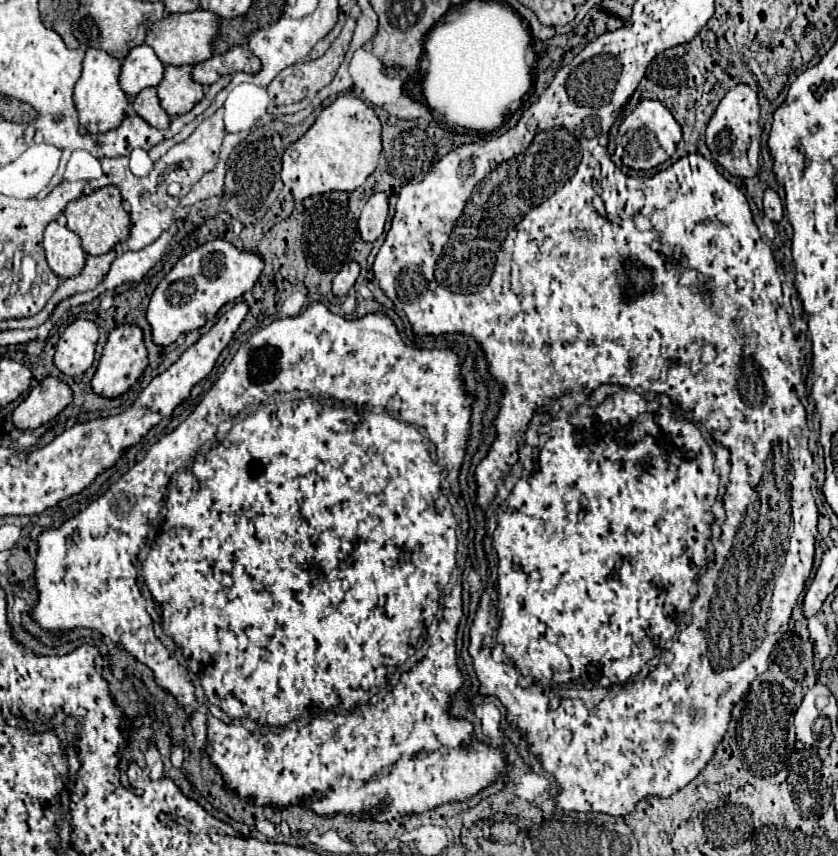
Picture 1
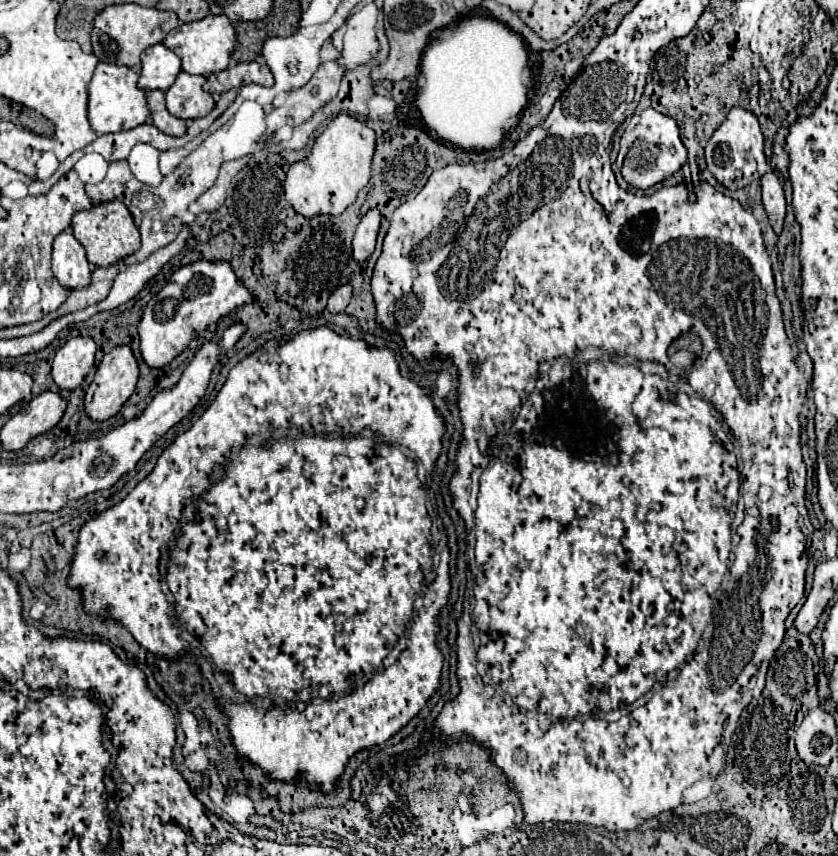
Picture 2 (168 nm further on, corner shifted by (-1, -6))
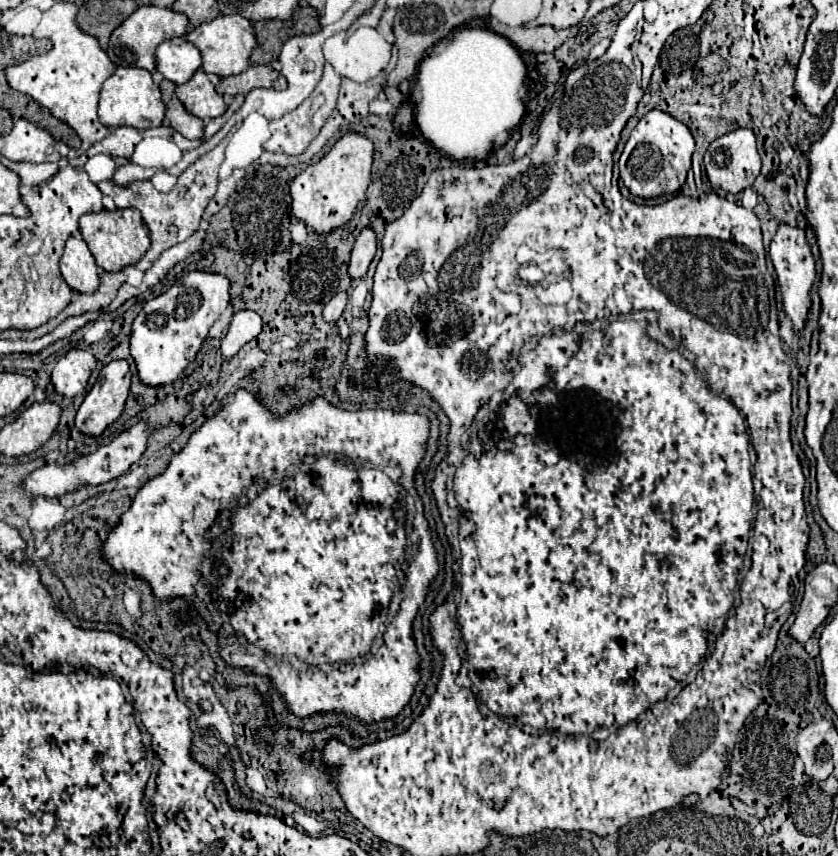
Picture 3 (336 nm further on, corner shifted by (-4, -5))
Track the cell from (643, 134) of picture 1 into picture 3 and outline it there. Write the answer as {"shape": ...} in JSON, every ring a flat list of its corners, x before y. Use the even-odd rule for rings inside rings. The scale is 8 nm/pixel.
{"shape":[[651,110,639,120,625,144,625,150,619,160,621,180,627,186,627,190,639,198,673,194,681,188,681,184,687,178,693,148,695,140,685,124,681,124,663,110]]}

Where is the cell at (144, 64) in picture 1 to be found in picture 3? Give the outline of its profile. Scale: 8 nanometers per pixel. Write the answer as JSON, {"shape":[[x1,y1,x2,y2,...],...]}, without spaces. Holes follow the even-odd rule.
{"shape":[[171,38,157,46,155,64,157,72,173,84,183,84,199,68,199,50,185,42,185,38]]}

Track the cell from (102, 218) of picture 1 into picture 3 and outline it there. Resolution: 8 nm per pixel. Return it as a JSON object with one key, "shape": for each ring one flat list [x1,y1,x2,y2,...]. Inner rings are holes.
{"shape":[[117,208,113,212,101,210,93,214,85,214,79,220,79,230,83,240,87,242,91,254,105,272,119,272,125,266,139,262,139,258,149,250,149,236,143,226,143,218,135,208]]}

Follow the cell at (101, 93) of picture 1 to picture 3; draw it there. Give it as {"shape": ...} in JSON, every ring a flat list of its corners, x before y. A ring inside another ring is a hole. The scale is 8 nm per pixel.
{"shape":[[117,66,115,72,103,82,99,98,99,122,107,128,133,126,133,128,155,128,165,118,165,106,161,102,161,92,153,84,153,78,143,68,123,68]]}

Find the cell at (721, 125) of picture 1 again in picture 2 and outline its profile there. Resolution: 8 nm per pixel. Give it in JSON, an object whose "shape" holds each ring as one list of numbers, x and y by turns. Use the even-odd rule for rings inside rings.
{"shape":[[734,107,728,113,726,121,714,131,712,139,706,145,706,165,718,183,722,183,726,189,734,191,734,189,740,189,740,187,746,187,752,183,752,177,744,177,744,173,742,173,742,169,748,161,758,163,756,175,768,171,768,163,764,157,764,137,760,133,758,119,750,111,746,111,742,107]]}

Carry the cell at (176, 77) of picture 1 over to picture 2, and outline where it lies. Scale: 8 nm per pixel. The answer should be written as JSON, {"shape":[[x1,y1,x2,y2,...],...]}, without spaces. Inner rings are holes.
{"shape":[[182,71,174,85,166,91,168,111,180,119,198,119,208,115,214,107,214,99,208,91,204,91,204,83,206,77]]}

